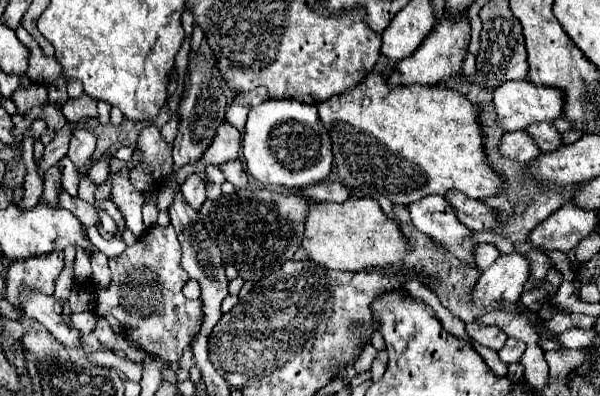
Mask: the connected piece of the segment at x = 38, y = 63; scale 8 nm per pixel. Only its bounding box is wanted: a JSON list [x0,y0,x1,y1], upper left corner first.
[16,26,62,84]

